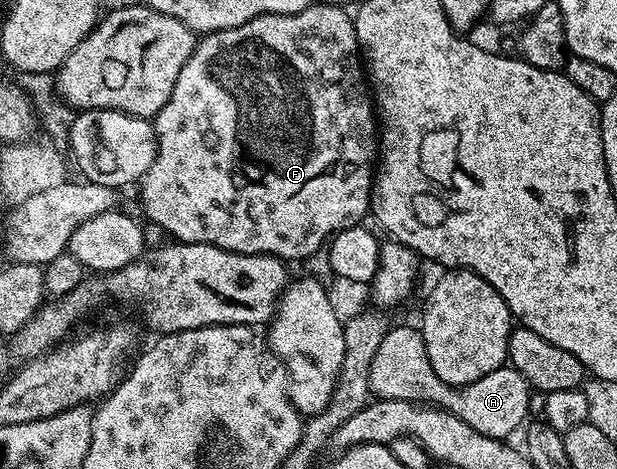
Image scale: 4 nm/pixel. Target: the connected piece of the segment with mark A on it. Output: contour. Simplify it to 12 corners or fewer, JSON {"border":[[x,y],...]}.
{"border":[[415,324],[389,328],[370,363],[382,401],[444,409],[497,439],[534,396],[511,367],[442,383]]}

